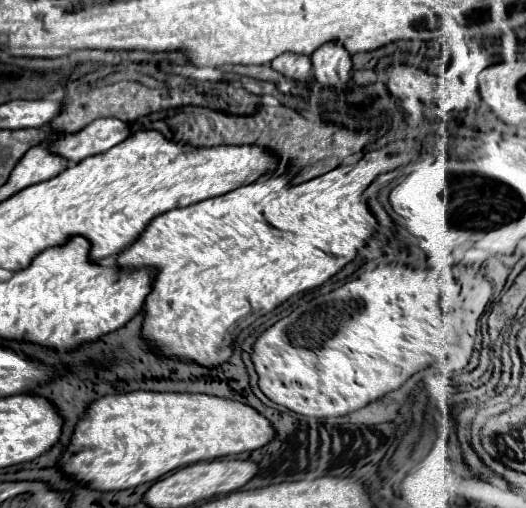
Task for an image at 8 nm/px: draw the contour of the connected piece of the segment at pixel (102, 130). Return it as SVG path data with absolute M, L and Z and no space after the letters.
M95 119L95 123L83 127L77 133L51 141L49 151L65 157L69 163L79 163L85 157L105 153L113 145L125 141L129 129L119 119Z

